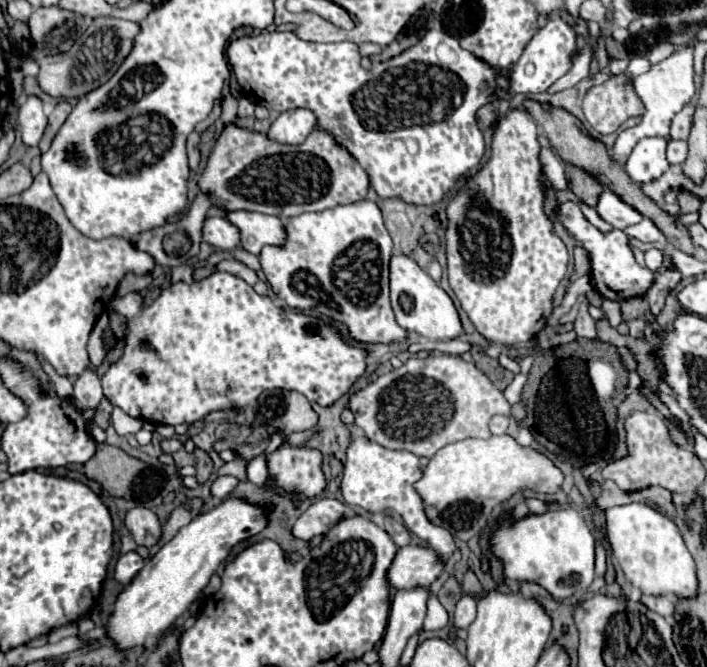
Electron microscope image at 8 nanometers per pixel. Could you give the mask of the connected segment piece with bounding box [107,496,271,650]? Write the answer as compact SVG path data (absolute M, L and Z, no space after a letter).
M229 496L183 526L117 596L115 610L107 624L107 634L117 642L117 648L133 650L143 646L147 638L163 634L209 584L209 578L227 560L231 550L267 528L269 514L271 504L261 506L245 498Z

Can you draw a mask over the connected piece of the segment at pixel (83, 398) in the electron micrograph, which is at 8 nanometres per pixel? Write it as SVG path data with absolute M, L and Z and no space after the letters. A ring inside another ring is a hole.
M83 370L79 374L79 378L75 380L75 392L73 392L73 398L85 406L85 408L95 408L101 398L103 398L103 392L101 392L101 378L93 372L93 370Z

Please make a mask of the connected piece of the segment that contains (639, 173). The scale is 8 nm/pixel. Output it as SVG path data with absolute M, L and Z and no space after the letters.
M643 138L635 150L631 152L625 170L627 174L637 182L637 184L645 184L651 182L655 178L659 178L665 170L667 170L667 144L669 138Z

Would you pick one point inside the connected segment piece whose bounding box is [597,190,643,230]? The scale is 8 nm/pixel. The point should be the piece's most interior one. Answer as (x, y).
(611, 208)

